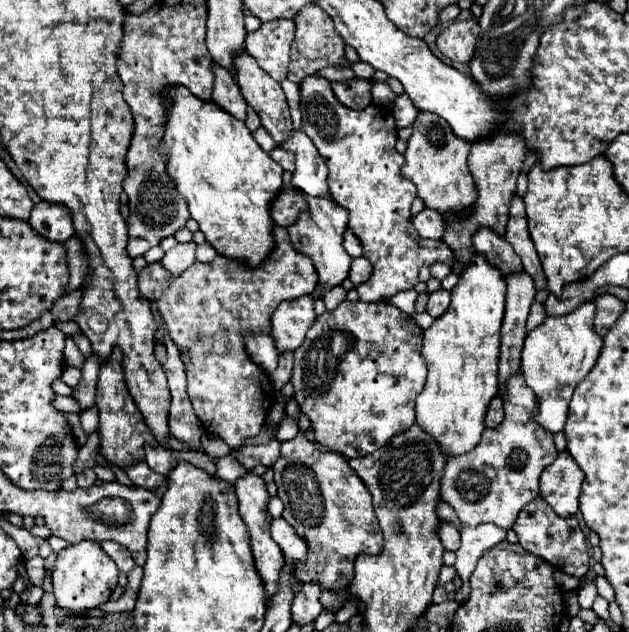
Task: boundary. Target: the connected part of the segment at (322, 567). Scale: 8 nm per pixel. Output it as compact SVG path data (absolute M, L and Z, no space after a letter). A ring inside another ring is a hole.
M304 434L280 444L280 458L272 468L278 496L286 506L282 516L290 520L308 546L306 560L296 564L298 578L302 582L318 582L326 590L344 590L352 582L358 554L378 556L382 552L382 534L372 510L370 492L350 470L344 456L318 452Z

